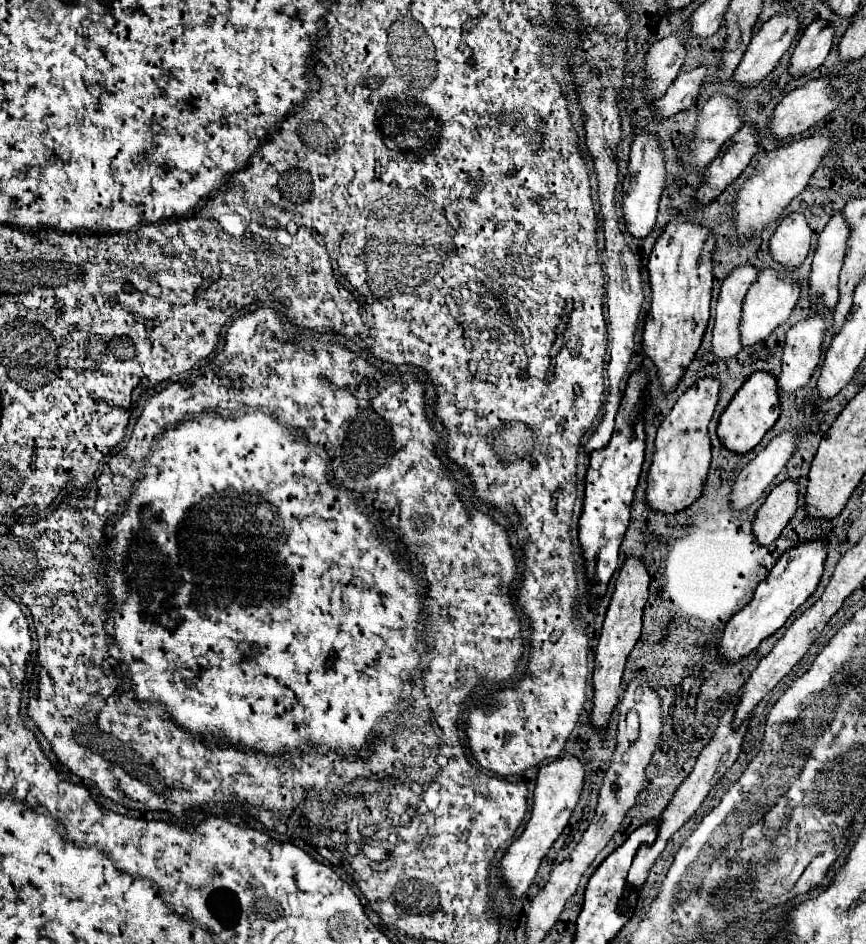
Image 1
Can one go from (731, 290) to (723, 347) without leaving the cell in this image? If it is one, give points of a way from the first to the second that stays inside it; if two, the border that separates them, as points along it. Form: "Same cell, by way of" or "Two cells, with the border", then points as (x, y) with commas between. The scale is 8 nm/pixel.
Same cell, by way of (730, 319)

